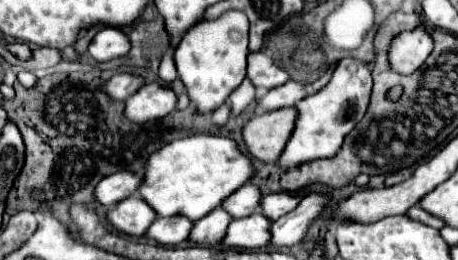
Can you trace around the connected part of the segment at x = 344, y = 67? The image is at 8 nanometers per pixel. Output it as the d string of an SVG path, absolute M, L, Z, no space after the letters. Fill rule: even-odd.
M343 58L335 66L331 80L317 94L311 94L297 104L295 128L279 158L281 174L311 160L333 158L341 150L345 136L365 116L369 94L371 94L371 84L373 82L371 82L369 64L355 60L355 58Z

